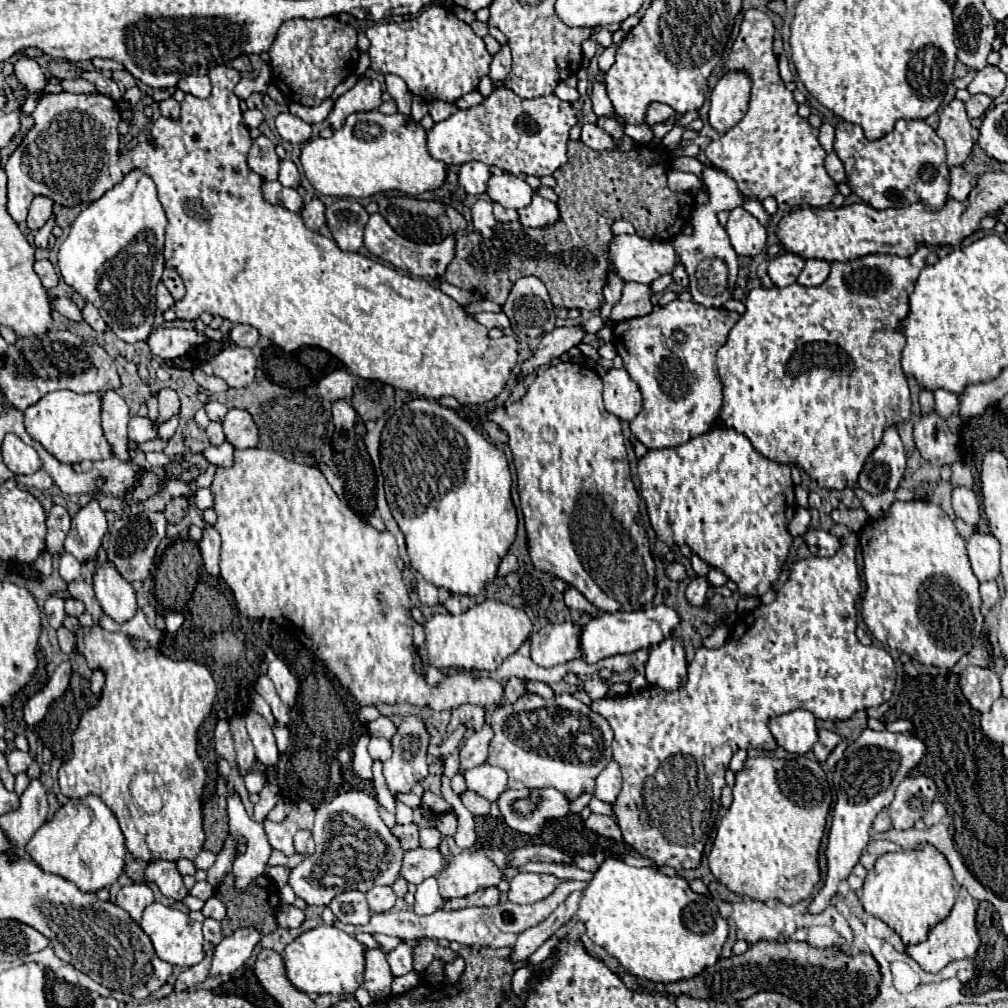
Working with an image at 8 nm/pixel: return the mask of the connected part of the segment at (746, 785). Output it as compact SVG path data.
M798 755L790 761L776 757L748 757L744 761L744 769L736 773L736 785L732 791L734 801L720 821L716 841L708 855L708 865L716 881L738 895L760 901L776 899L784 905L794 905L808 899L820 879L818 849L832 803L832 793L822 765L812 755Z

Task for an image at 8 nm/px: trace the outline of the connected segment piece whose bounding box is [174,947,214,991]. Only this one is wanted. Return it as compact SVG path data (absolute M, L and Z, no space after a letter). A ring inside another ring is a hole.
M206 947L206 955L204 955L204 959L202 959L198 965L186 967L186 969L178 975L174 989L176 989L176 991L184 991L184 989L190 989L190 987L194 987L194 985L206 981L208 973L210 973L212 957L214 957L214 949L212 949L212 947Z

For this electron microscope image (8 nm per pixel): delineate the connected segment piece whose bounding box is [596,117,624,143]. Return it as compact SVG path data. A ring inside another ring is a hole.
M600 117L600 119L596 121L596 125L598 125L600 129L604 129L604 131L608 131L608 135L610 135L616 143L622 143L624 133L622 133L622 127L620 127L620 123L618 123L616 119L612 119L612 117Z

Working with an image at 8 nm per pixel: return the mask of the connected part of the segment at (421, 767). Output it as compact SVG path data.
M408 715L392 737L394 755L384 763L384 777L426 777L426 749L430 733L424 719Z

